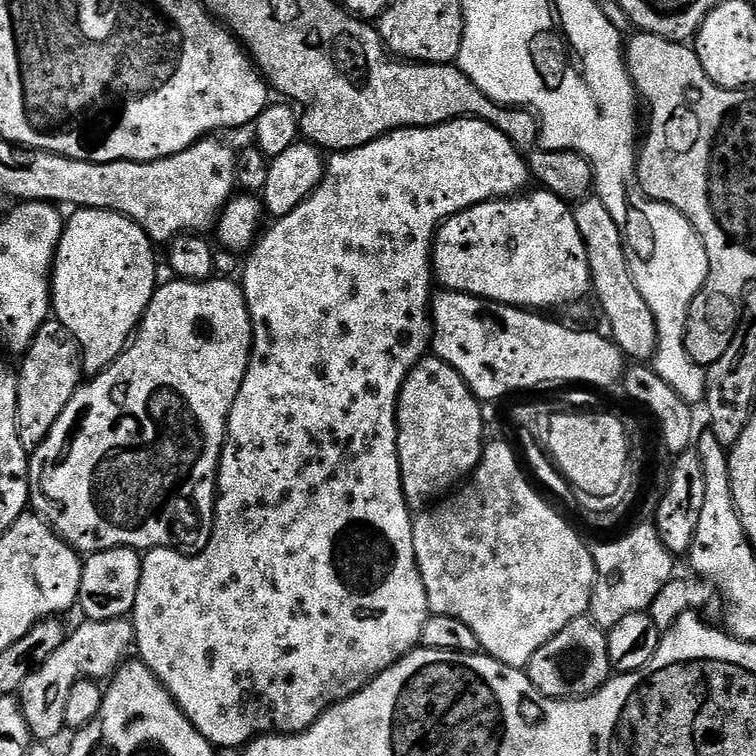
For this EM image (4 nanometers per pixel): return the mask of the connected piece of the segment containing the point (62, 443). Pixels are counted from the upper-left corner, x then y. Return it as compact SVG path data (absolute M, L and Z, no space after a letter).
M172 278L169 284L161 283L138 331L129 345L115 362L106 370L95 373L89 382L81 383L74 398L58 414L54 430L46 434L39 446L31 453L28 462L30 508L35 515L43 518L66 543L81 554L91 554L111 548L174 548L189 554L203 550L212 537L212 523L216 517L216 474L220 471L220 451L228 434L228 415L238 398L238 390L246 378L248 360L252 357L252 319L243 287L232 280L186 280Z

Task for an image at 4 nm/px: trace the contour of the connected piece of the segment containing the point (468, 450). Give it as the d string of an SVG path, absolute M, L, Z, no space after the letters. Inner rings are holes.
M435 354L418 361L412 367L412 373L404 379L400 397L396 399L396 445L404 500L409 509L420 510L431 505L437 498L451 493L457 485L472 475L482 458L486 443L486 423L480 413L480 406L481 401L468 389L465 380Z

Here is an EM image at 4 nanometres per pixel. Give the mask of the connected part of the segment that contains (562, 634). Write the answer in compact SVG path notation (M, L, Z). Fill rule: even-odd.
M591 618L570 622L570 626L558 630L558 634L530 658L526 671L532 685L555 700L574 700L596 692L614 672L605 629L599 628Z

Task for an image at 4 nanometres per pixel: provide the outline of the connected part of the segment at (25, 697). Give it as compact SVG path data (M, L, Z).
M128 618L88 620L80 628L69 631L62 646L58 646L58 650L54 650L46 662L37 666L20 687L18 699L29 733L35 739L37 736L40 742L52 742L48 740L54 739L59 732L63 733L66 698L70 698L70 690L76 681L87 678L104 682L115 676L122 661L133 651L135 638L136 631Z

